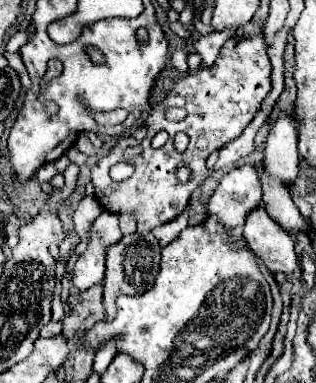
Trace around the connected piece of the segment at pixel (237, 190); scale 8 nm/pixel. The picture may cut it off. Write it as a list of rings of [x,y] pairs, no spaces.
[[[242,166],[224,174],[220,186],[206,204],[208,216],[214,216],[226,228],[244,226],[248,214],[262,204],[262,186],[256,166]]]

